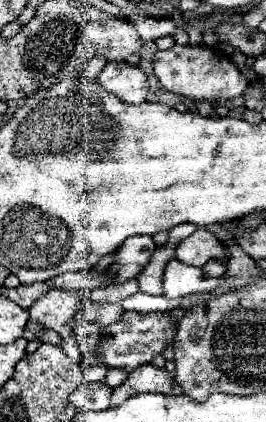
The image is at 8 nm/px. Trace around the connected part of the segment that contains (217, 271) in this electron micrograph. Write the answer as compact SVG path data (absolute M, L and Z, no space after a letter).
M209 260L205 266L203 266L203 272L205 272L205 278L219 278L223 276L227 270L225 262L223 260Z

